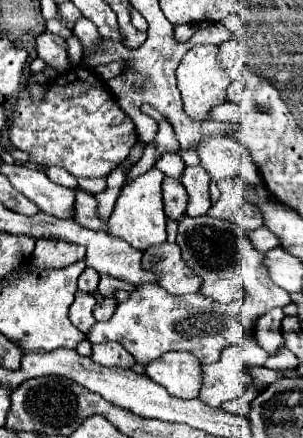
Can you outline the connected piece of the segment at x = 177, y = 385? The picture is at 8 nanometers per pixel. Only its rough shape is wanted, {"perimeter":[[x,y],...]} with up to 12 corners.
{"perimeter":[[188,351],[152,361],[146,375],[178,399],[196,399],[202,363]]}

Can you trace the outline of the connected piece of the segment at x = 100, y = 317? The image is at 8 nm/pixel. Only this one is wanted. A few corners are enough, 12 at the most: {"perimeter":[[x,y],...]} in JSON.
{"perimeter":[[116,297],[94,307],[96,321],[108,321],[118,307]]}

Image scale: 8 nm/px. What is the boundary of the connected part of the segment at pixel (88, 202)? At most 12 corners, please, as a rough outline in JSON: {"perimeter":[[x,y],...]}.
{"perimeter":[[76,191],[74,221],[88,229],[108,231],[106,221],[98,221],[96,199]]}

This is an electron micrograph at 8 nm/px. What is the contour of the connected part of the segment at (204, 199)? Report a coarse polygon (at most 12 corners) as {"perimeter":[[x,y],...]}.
{"perimeter":[[186,167],[182,185],[188,191],[188,217],[206,215],[210,175]]}

